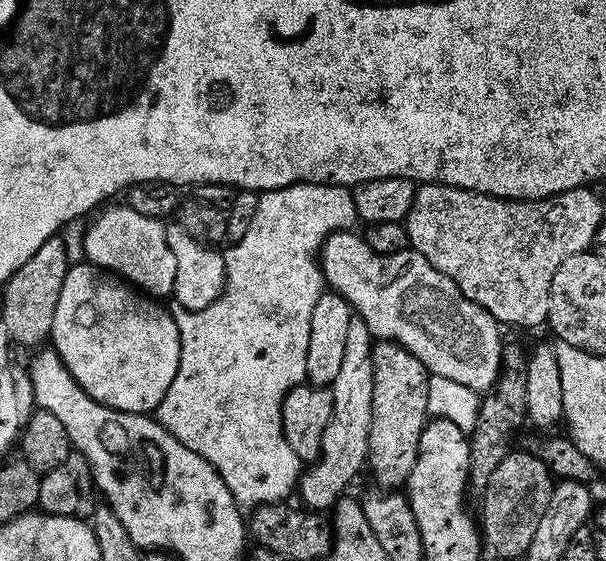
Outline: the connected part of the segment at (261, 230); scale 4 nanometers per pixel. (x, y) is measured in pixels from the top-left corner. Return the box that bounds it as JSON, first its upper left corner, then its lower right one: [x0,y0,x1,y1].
[157,183,358,509]

